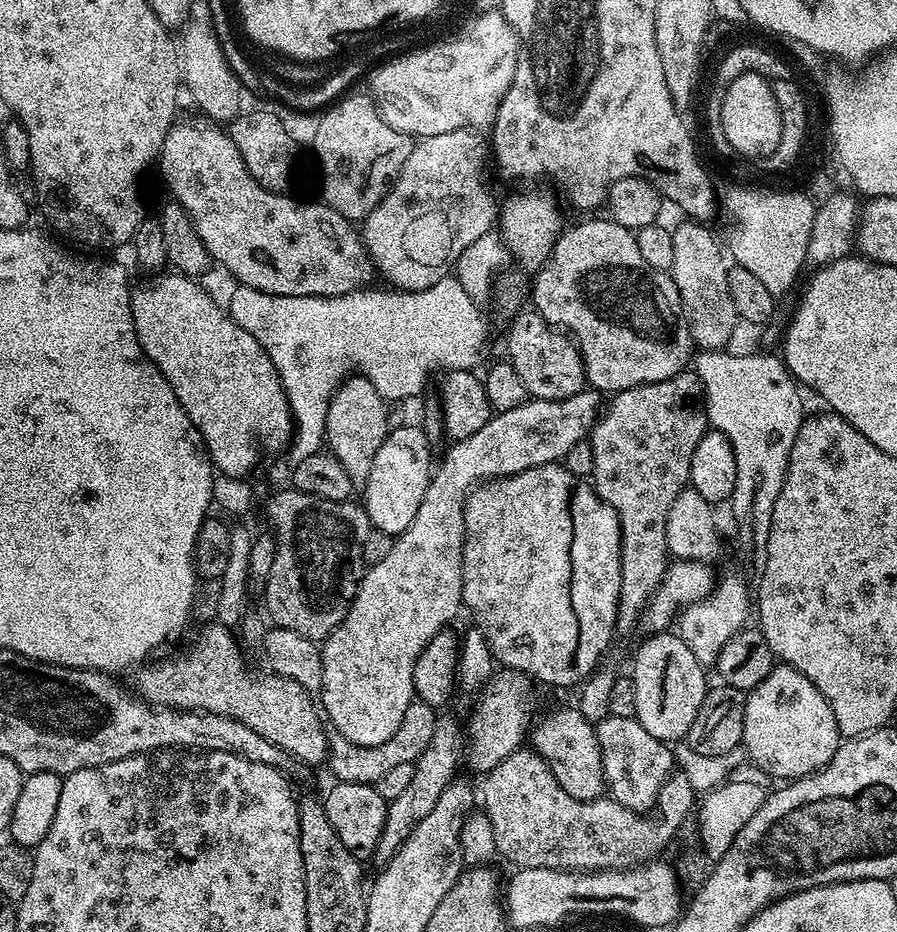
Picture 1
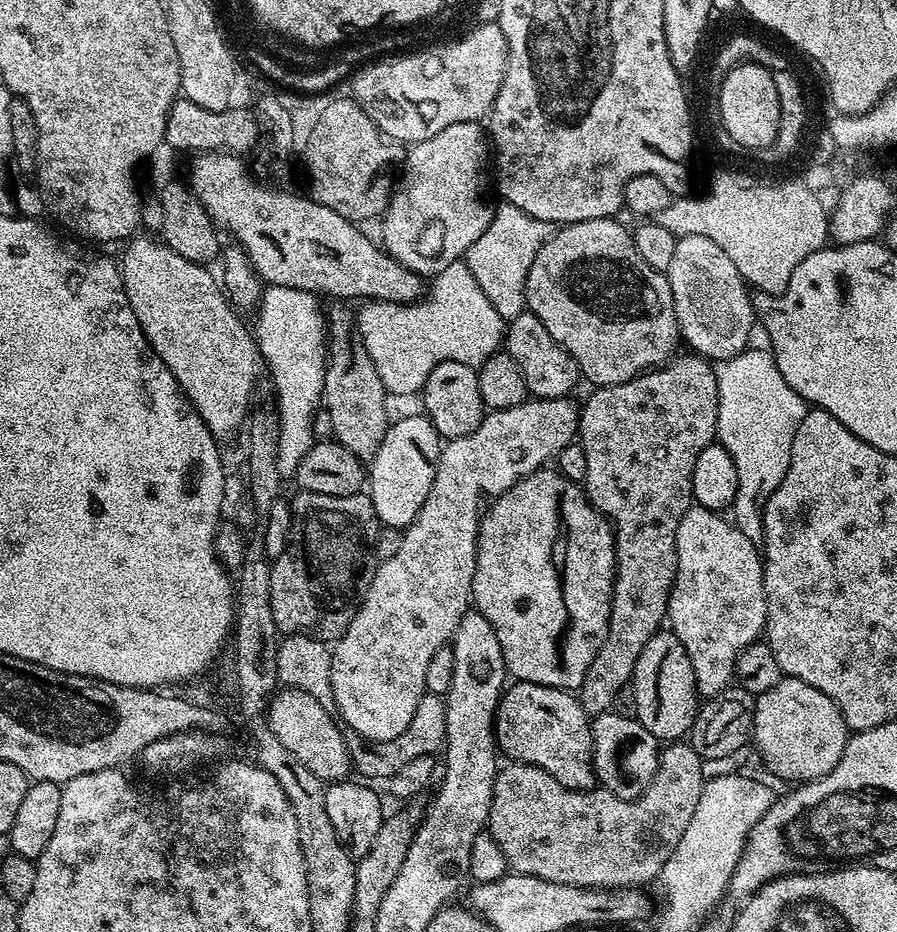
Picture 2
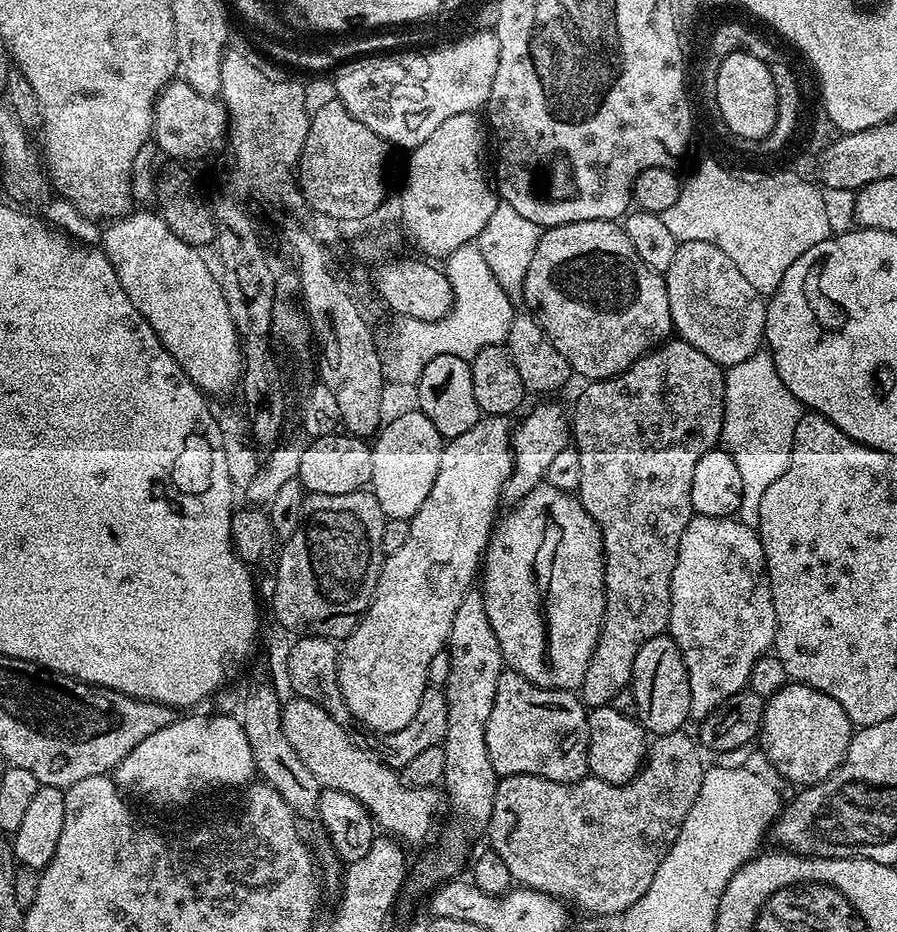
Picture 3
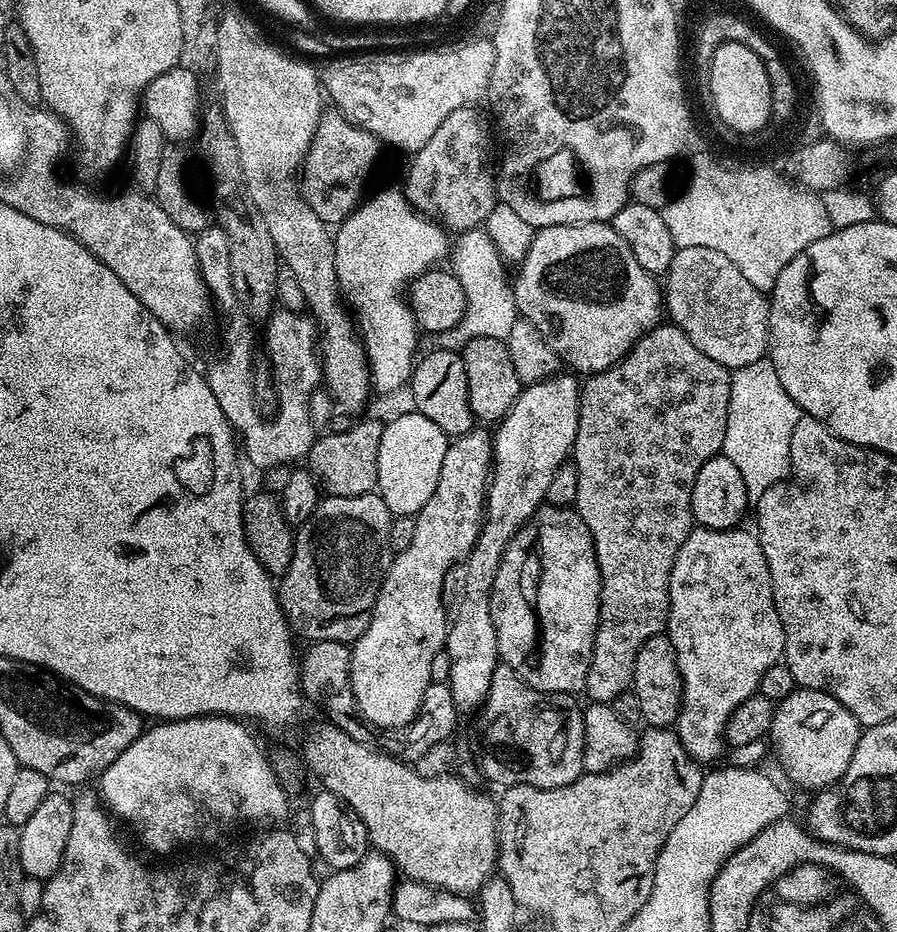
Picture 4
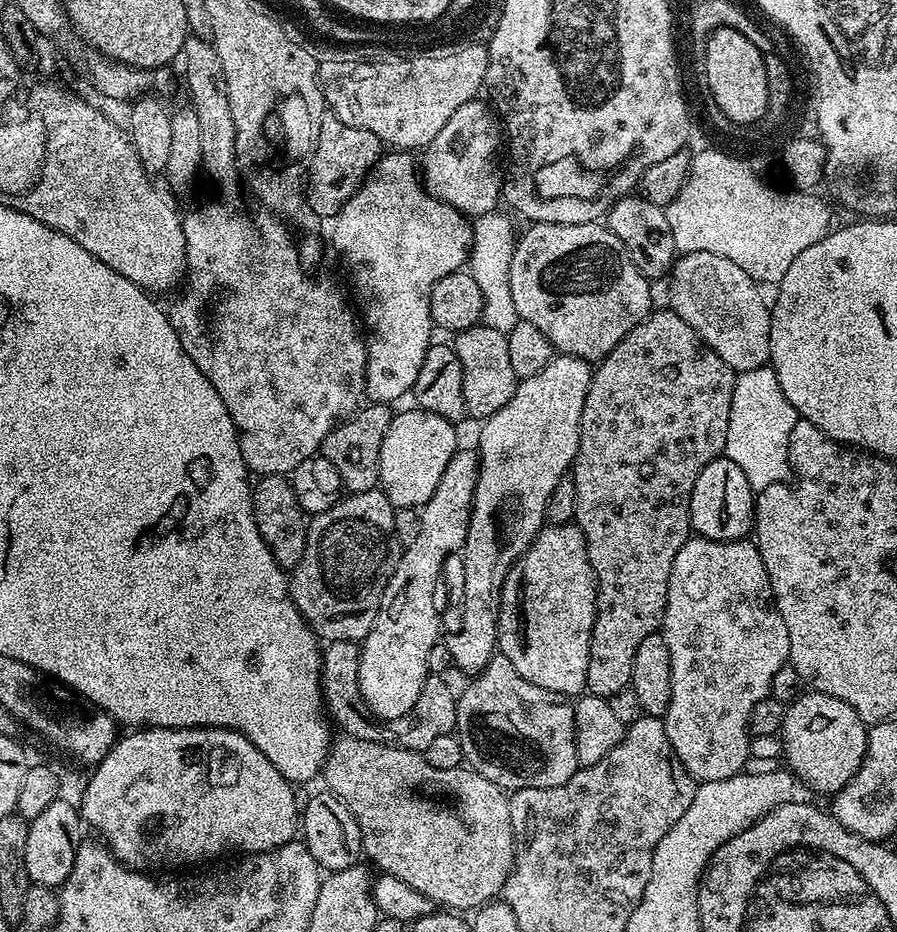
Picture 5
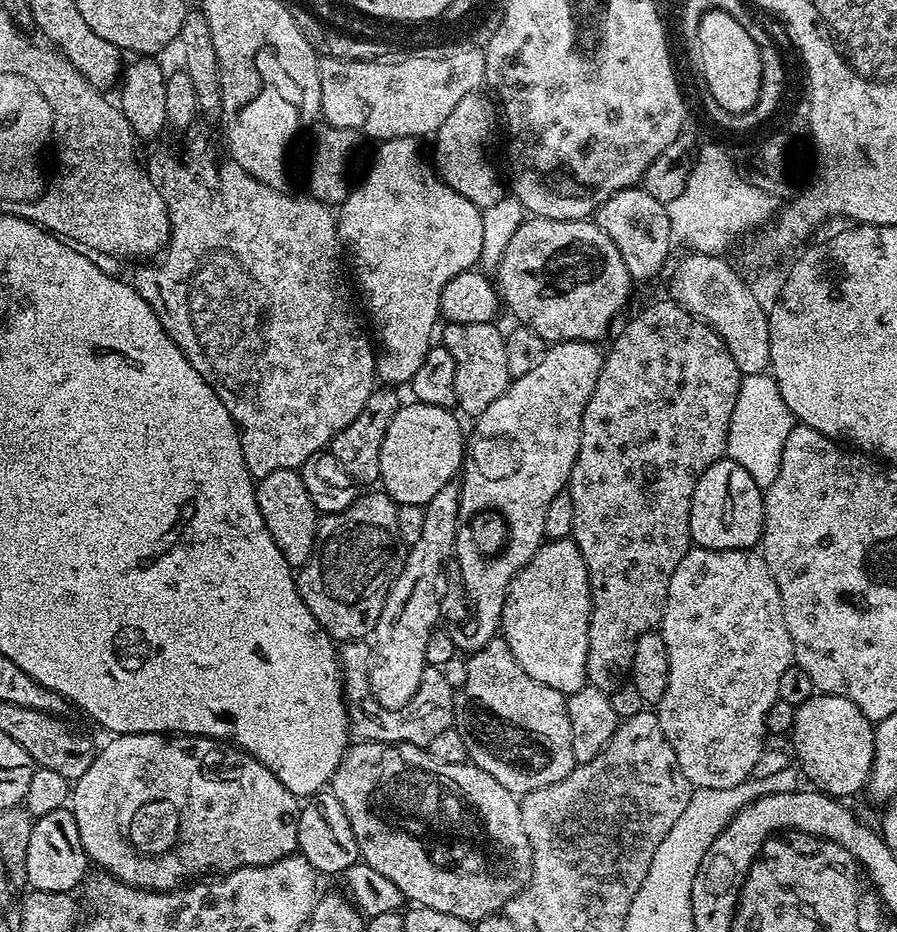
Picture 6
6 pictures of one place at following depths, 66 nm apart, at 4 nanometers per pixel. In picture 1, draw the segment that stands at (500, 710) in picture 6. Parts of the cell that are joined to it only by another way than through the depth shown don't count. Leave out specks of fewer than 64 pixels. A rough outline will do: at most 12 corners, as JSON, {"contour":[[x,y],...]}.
{"contour":[[579,707],[535,721],[531,747],[579,800],[605,795],[596,729]]}

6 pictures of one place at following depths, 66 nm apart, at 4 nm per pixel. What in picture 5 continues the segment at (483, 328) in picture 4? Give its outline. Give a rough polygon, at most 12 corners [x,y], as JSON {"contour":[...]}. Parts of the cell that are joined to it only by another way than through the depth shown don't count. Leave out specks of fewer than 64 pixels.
{"contour":[[475,217],[467,271],[484,299],[483,323],[508,333],[513,217]]}

